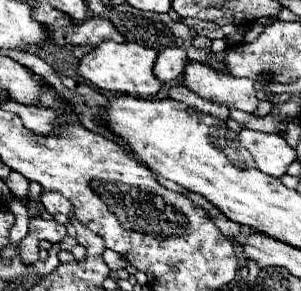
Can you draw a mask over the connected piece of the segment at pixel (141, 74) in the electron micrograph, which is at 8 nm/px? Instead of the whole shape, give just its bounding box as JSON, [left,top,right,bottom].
[78,41,162,97]

